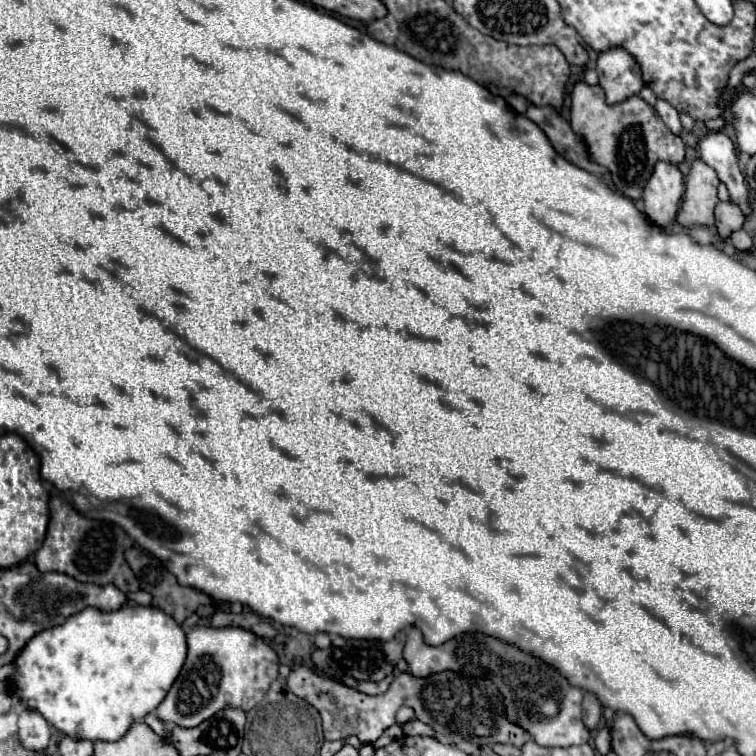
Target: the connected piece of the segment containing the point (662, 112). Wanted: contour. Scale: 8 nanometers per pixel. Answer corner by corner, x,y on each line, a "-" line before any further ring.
657,100
655,110
657,110
657,114
661,116
661,120
665,122
665,126
667,126
673,134
679,136
679,134
683,132
683,126
681,126
681,122
679,122
679,112
677,112
669,102
665,102
665,100

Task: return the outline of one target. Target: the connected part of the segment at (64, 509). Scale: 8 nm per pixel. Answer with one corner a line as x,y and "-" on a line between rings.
53,496
49,500
51,508
51,522
47,530
47,538
35,554
35,564
41,572
63,572
79,582
93,582
93,584
113,584
121,592
131,592
139,590
139,582
135,578
133,584
133,572
127,566
123,554
125,548
133,544
129,534
121,530
113,522
105,520
91,520
79,514
75,508
71,508
71,502
63,496

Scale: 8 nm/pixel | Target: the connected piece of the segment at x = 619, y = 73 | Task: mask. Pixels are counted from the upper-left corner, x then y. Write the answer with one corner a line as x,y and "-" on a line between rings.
611,48
599,54
597,76
599,86
605,90
609,106
625,102
625,98
639,94
645,86
639,64
623,48

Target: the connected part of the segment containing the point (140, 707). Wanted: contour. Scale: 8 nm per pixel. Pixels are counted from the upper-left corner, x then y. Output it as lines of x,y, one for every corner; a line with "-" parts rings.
123,606
115,612
85,608
65,624
45,630
29,640
17,656
15,692
29,708
39,710
57,730
85,740
119,740
133,722
153,712
185,662
187,642
181,626
163,610
153,606

